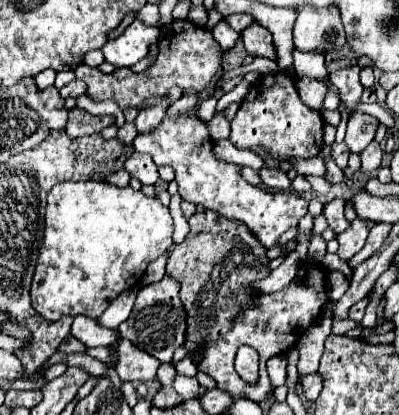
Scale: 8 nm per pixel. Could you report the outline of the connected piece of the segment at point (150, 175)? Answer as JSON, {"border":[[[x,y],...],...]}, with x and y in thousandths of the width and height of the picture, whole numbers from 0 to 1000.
{"border":[[[343,364],[313,388],[313,412],[328,427],[348,431],[358,446],[388,446],[388,436],[398,431],[393,398],[383,393],[383,383],[373,373],[358,373]]]}

